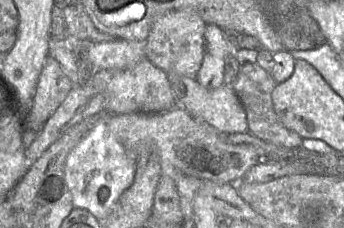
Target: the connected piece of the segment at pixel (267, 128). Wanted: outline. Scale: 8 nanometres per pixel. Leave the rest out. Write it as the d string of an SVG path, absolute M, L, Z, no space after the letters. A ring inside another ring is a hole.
M258 64L244 65L240 68L233 89L239 97L246 111L248 121L248 133L257 138L289 149L298 149L302 145L303 138L294 131L287 129L277 118L274 111L272 92L277 85L271 73L264 70Z

